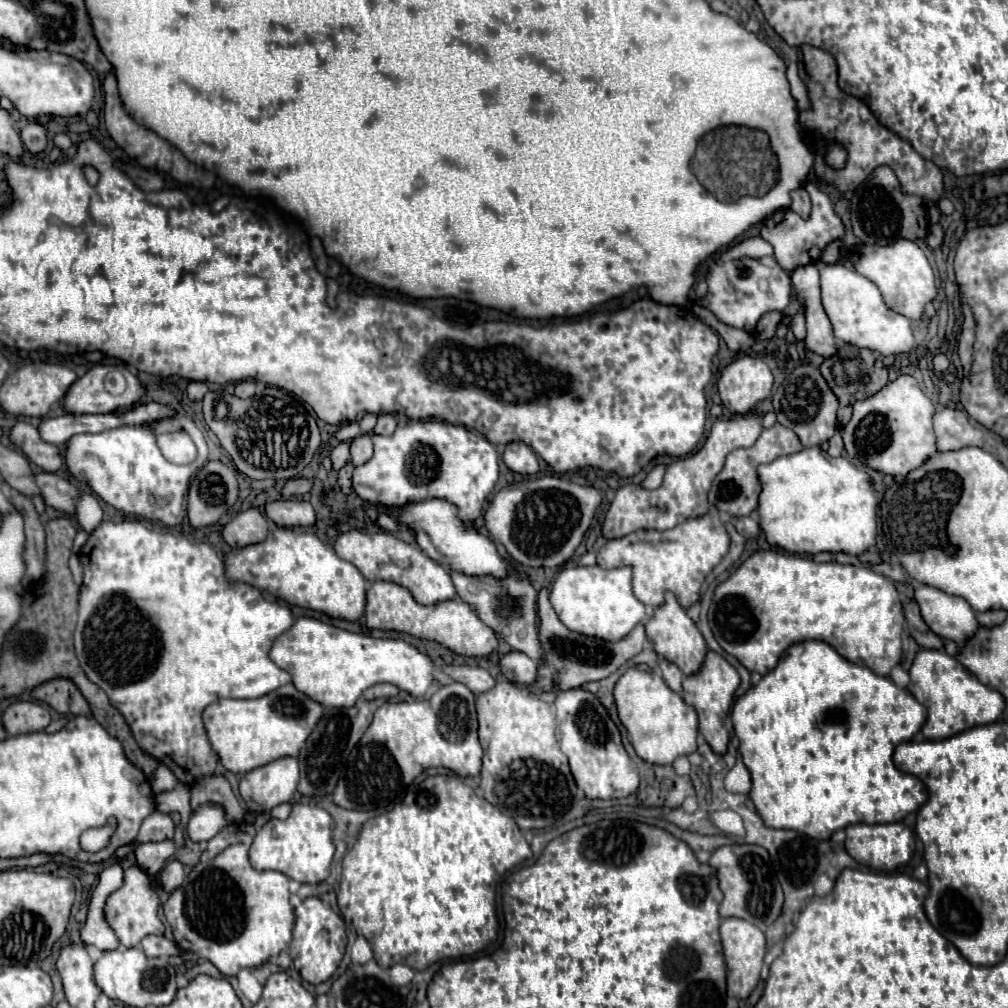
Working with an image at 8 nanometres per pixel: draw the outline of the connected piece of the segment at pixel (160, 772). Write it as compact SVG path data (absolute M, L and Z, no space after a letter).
M160 765L156 769L150 785L152 785L154 795L160 795L160 793L166 793L166 791L172 791L178 785L178 779L172 775L172 771L166 765Z

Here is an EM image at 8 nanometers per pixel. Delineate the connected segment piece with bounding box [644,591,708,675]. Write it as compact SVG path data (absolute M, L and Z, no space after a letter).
M670 591L666 593L664 605L660 605L660 607L654 609L652 617L644 623L644 627L646 627L646 635L648 635L648 641L652 643L654 651L660 657L666 657L670 663L676 663L676 667L680 667L680 671L684 675L692 675L692 673L696 673L700 669L708 647L704 643L702 633L694 625L694 621L686 615L686 609L678 605L676 597Z

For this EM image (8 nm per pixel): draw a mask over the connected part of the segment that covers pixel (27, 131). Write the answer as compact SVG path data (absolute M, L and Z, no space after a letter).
M28 123L28 125L22 129L20 137L22 137L24 147L26 147L30 153L40 153L40 151L44 151L44 147L46 147L46 131L44 131L44 127L38 125L38 123Z

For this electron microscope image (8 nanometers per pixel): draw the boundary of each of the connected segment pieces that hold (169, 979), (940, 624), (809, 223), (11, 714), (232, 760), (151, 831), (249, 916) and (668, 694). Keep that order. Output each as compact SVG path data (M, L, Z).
M140 947L104 951L102 957L94 963L94 981L104 995L118 999L130 1007L168 1005L172 1003L178 989L174 981L174 967L168 963L168 959L150 959Z
M918 585L914 589L914 599L920 607L924 623L938 637L952 639L962 645L976 633L978 621L966 599L948 595L928 585Z
M806 183L806 191L810 193L812 199L812 213L808 219L802 219L800 215L792 213L790 209L778 209L774 211L770 217L766 217L762 221L760 227L760 235L774 247L774 255L776 261L780 263L780 267L784 267L786 271L794 271L796 267L804 267L808 263L816 263L820 261L824 249L832 243L832 241L842 241L846 235L846 227L842 217L834 211L832 201L826 193L822 193L814 183Z
M16 701L4 711L2 723L4 723L4 729L8 735L44 731L52 721L50 713L48 713L48 717L46 717L46 713L48 711L44 707L40 707L38 703Z
M292 683L258 699L218 699L204 709L204 729L224 769L244 775L280 757L298 757L306 737L322 717L322 705L300 693Z
M154 811L150 813L140 831L138 831L138 837L136 841L140 843L146 843L146 841L164 841L164 839L174 839L174 821L166 815L166 813L160 813L160 811Z
M250 823L226 825L216 839L208 841L208 847L202 853L198 865L164 903L164 917L166 923L172 927L178 947L182 951L196 953L200 959L210 961L226 977L236 975L238 969L258 967L266 963L270 957L276 957L280 951L284 951L292 939L294 911L288 903L288 877L280 871L256 871L248 863L248 851L254 835L256 831Z
M648 665L630 667L614 687L614 703L618 717L626 727L636 755L652 765L670 765L680 755L696 751L698 717L696 711L674 693L664 679Z

